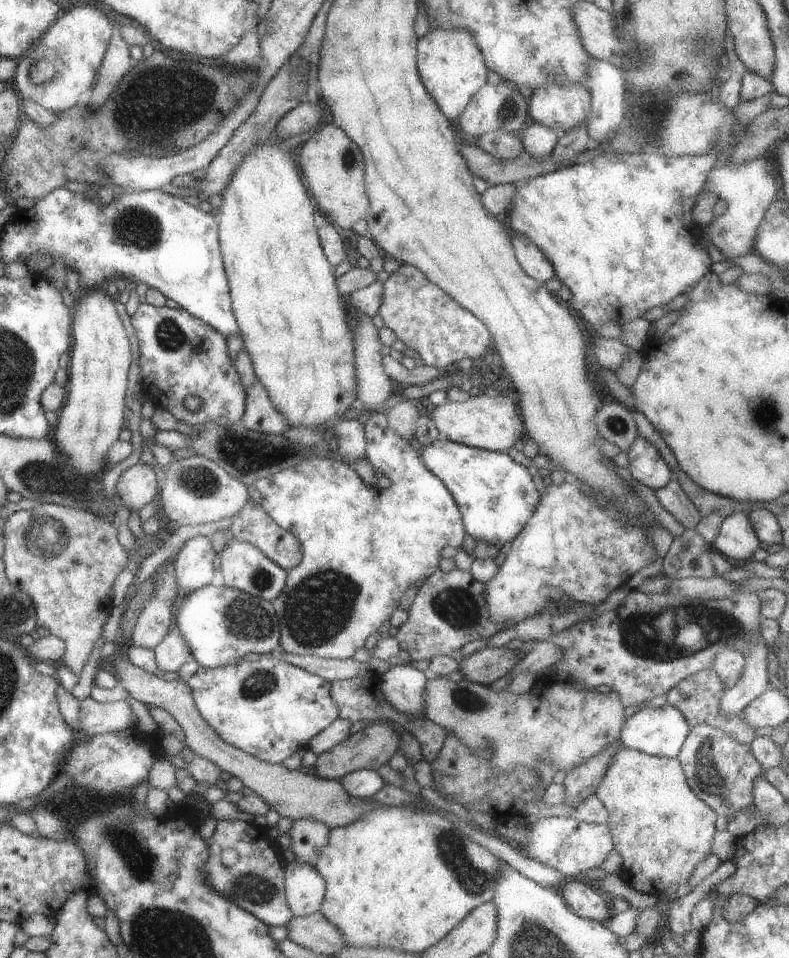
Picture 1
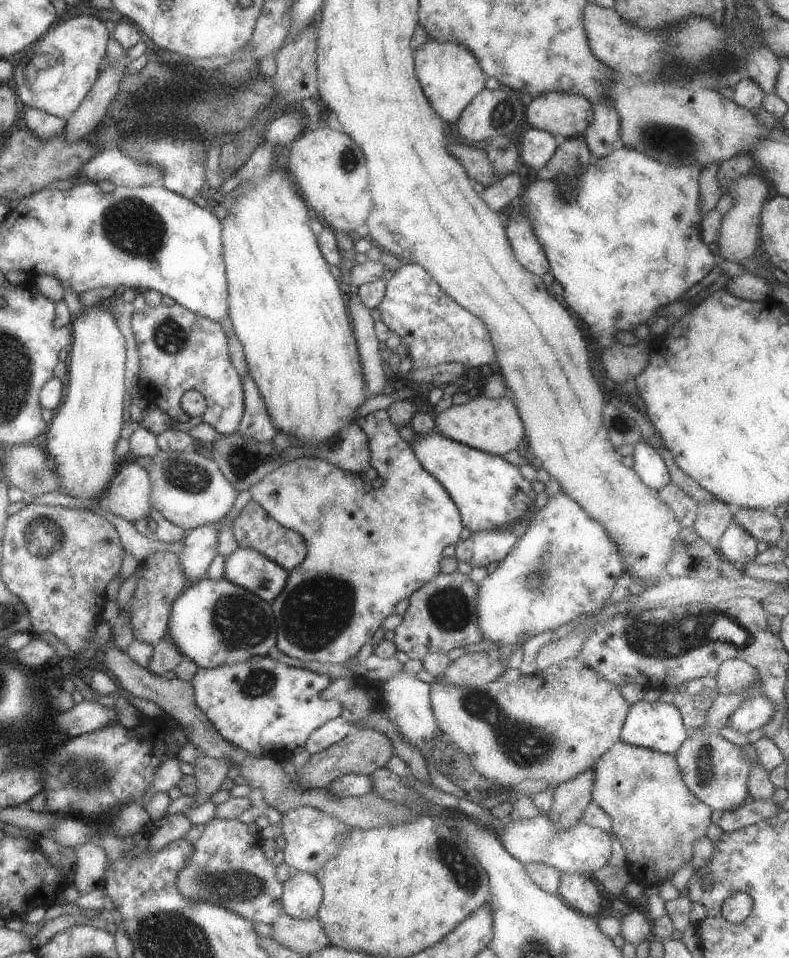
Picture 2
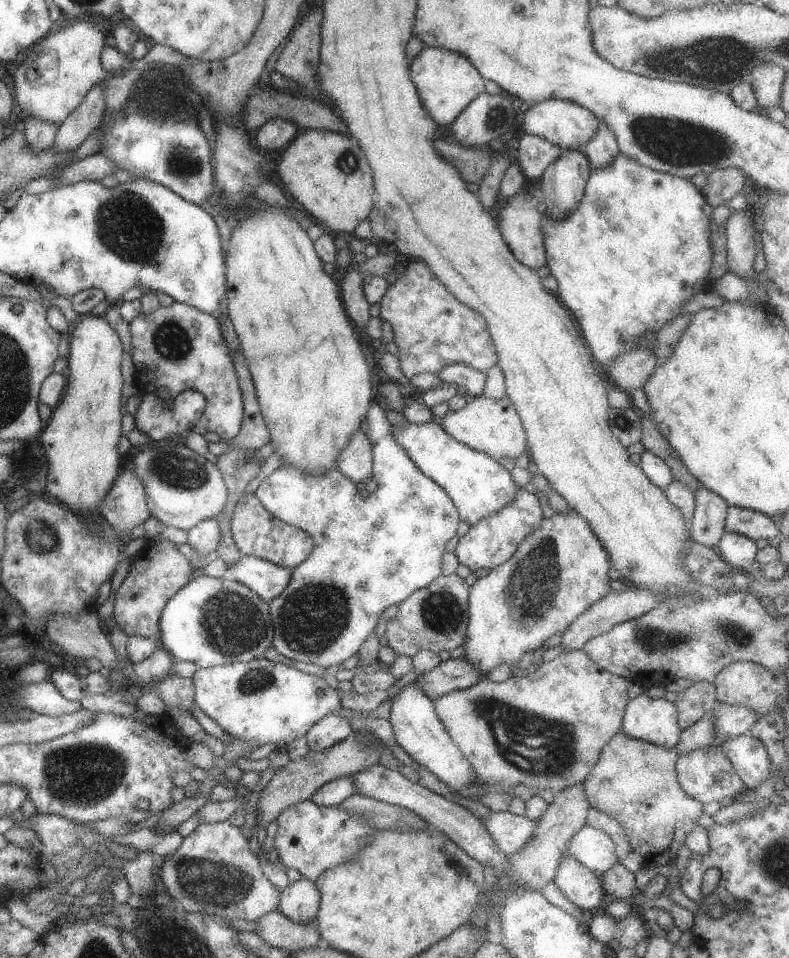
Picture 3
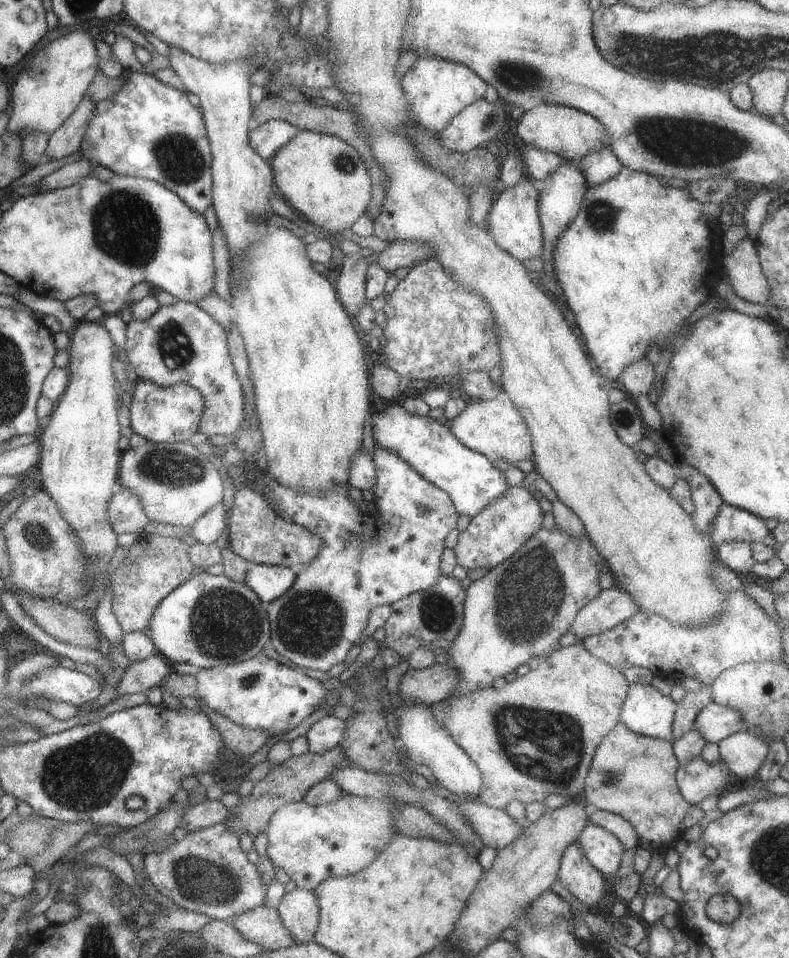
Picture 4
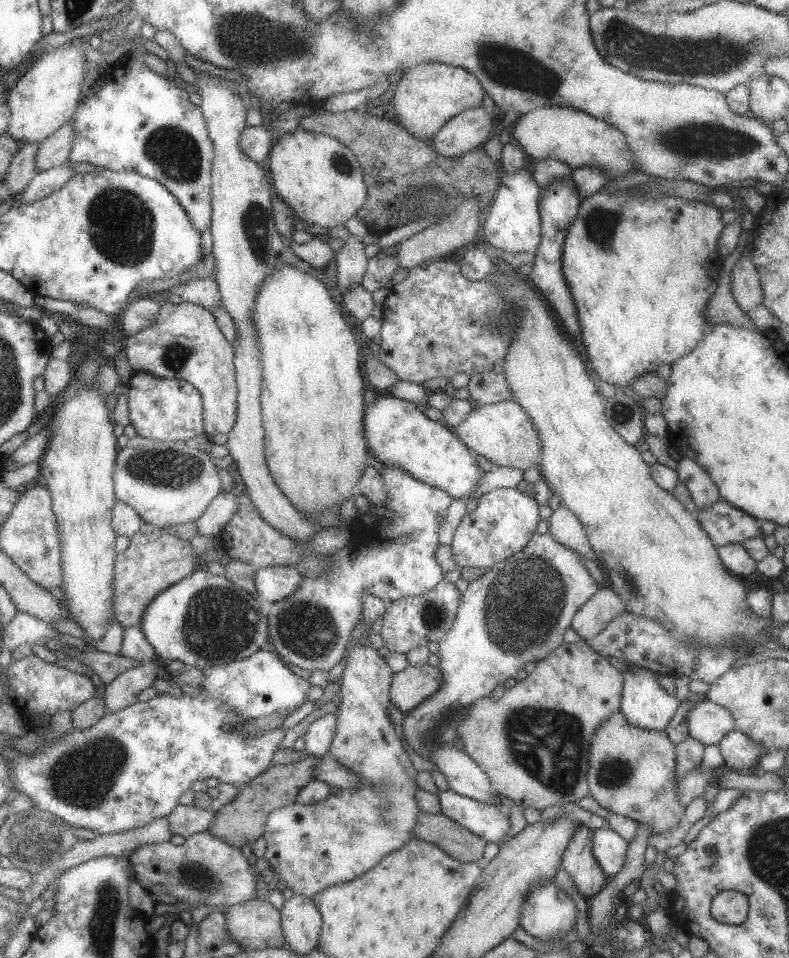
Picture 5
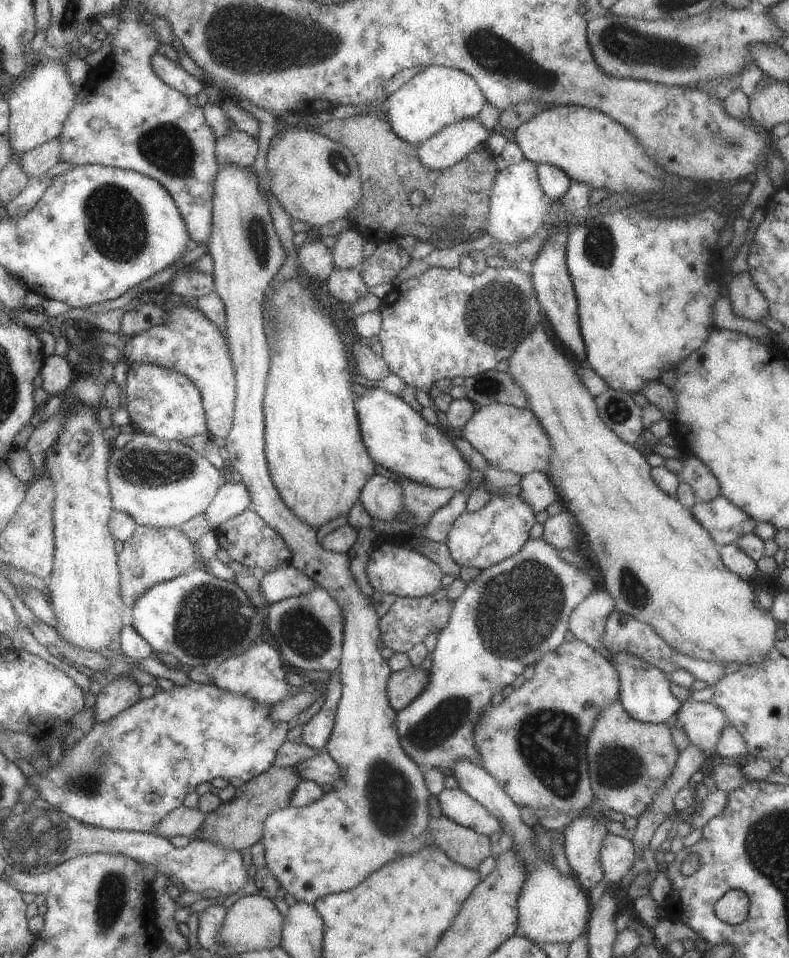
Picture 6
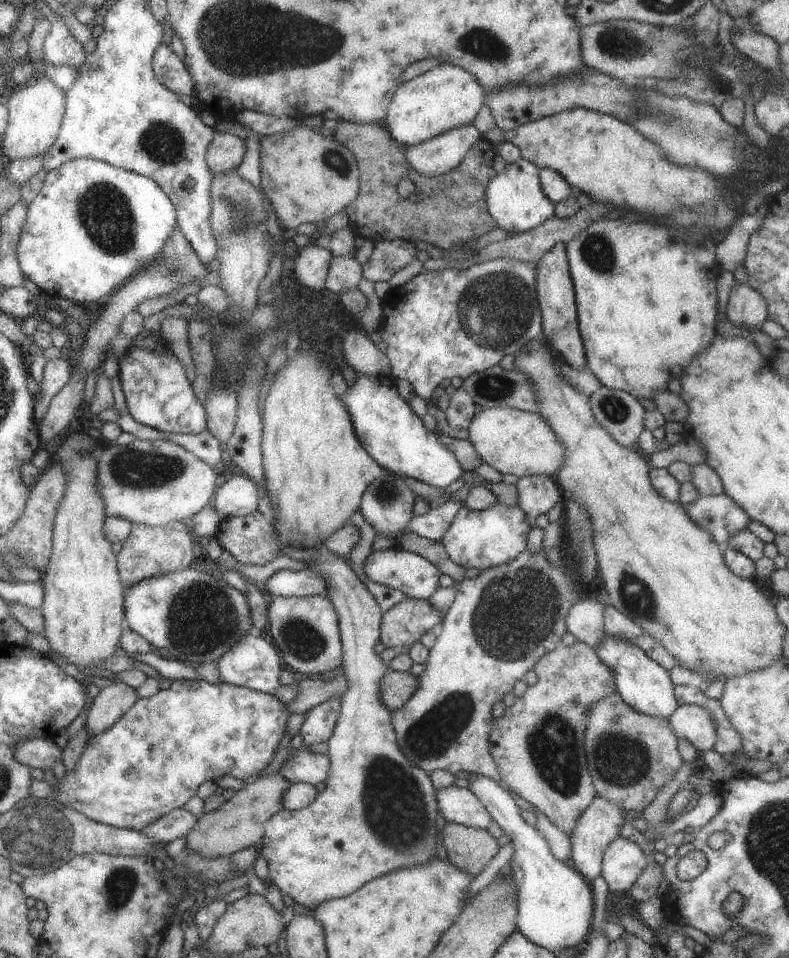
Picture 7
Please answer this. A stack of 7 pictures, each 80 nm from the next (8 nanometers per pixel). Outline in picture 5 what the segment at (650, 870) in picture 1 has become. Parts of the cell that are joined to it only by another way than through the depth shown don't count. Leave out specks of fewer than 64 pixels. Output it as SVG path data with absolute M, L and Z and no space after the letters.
M615 710L600 722L588 746L588 795L604 809L630 818L639 825L647 825L652 834L664 836L679 822L685 808L675 794L675 757L674 744L663 730L627 724L623 715Z

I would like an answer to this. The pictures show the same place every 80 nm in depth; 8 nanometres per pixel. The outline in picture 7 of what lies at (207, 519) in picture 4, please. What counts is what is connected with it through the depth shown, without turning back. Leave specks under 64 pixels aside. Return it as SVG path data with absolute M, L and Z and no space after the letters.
M243 473L229 477L218 486L209 506L222 519L254 513L260 499L260 488Z

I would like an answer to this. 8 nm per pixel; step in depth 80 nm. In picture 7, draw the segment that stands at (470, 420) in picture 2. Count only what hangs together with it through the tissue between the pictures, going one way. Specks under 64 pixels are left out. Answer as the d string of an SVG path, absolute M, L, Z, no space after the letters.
M509 407L480 408L466 429L477 456L501 475L514 474L518 478L543 475L555 478L566 458L562 442L537 413Z

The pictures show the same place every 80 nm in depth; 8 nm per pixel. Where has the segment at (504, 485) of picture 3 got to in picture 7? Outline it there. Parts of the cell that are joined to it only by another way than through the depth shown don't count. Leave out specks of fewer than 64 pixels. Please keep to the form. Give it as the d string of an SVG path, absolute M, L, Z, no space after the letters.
M357 375L347 390L341 394L341 402L349 412L352 428L363 450L387 472L396 476L415 478L438 488L462 476L463 471L455 456L441 446L434 432L427 432L396 389L388 376Z

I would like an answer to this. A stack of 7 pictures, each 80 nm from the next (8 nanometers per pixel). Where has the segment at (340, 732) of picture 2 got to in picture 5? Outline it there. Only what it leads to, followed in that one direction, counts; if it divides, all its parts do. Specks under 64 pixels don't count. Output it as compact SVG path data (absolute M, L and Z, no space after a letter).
M326 713L310 722L303 734L304 752L311 757L321 757L328 752L335 730L336 713Z

